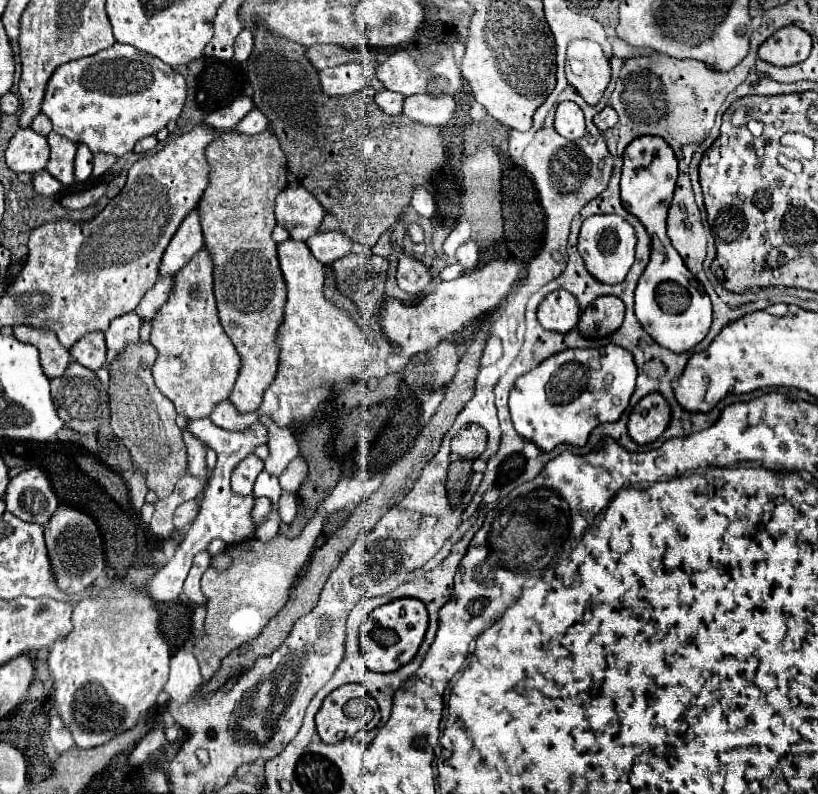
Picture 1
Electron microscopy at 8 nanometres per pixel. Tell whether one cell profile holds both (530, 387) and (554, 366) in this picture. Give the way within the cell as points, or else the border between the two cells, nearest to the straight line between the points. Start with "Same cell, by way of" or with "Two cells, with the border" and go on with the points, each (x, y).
Same cell, by way of (539, 373)

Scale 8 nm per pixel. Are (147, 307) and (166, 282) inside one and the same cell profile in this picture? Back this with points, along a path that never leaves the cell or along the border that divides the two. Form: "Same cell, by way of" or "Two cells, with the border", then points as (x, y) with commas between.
Same cell, by way of (157, 294)

